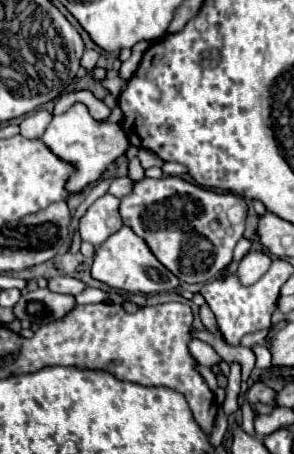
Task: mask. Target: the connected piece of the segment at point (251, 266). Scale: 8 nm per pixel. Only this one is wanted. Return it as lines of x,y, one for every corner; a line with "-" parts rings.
251,252
247,254
237,268
237,278
243,286
255,284
271,266
271,258
265,252

